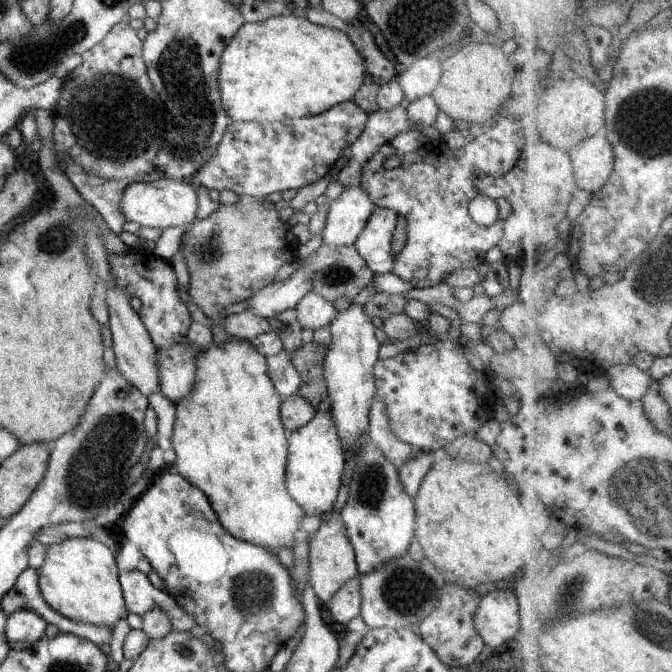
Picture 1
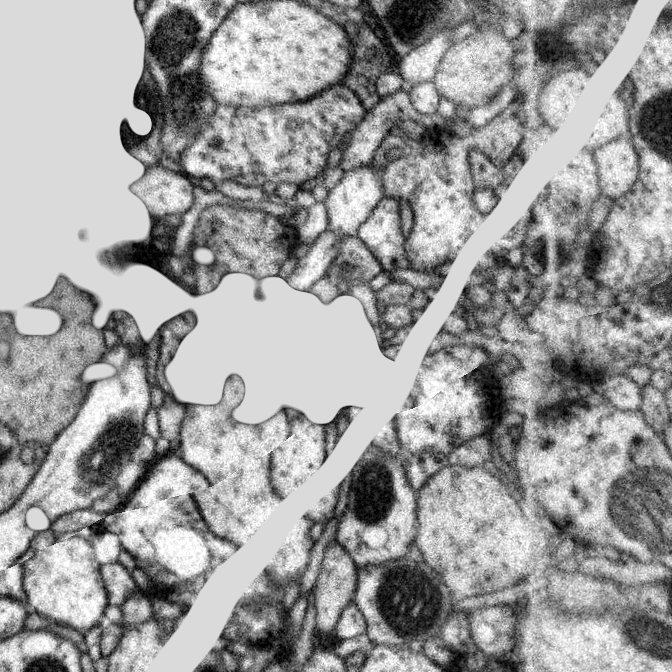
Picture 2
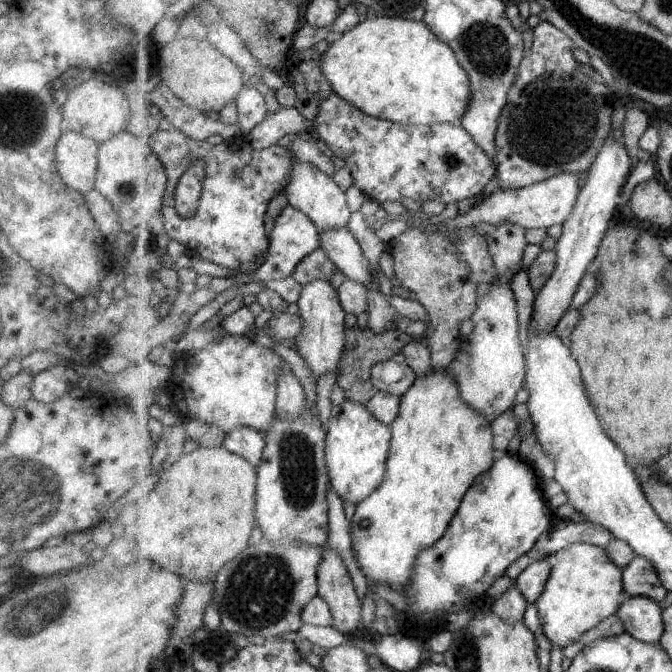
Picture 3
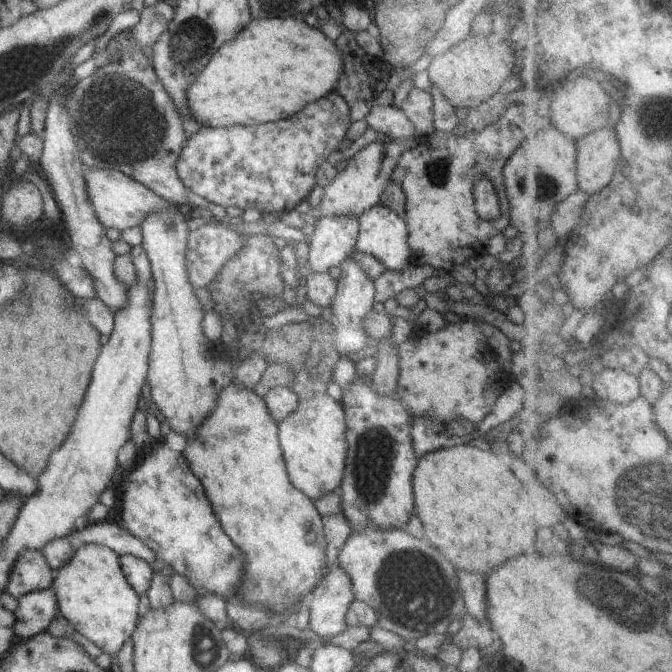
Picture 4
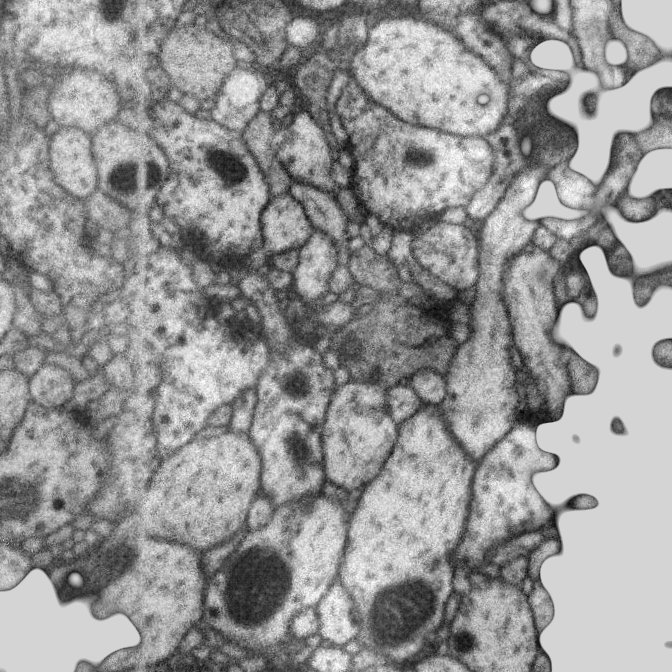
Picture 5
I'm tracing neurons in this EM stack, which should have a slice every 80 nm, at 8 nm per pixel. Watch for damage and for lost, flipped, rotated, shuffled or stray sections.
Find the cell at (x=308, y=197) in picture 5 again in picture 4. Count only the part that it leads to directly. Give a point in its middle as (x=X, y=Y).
(x=330, y=242)

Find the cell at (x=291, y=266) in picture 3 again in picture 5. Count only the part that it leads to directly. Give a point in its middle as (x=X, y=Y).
(x=286, y=226)

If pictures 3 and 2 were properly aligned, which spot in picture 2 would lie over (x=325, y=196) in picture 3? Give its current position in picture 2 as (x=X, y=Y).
(x=349, y=187)

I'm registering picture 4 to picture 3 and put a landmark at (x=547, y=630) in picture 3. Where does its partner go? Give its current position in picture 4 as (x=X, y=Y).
(x=124, y=630)

